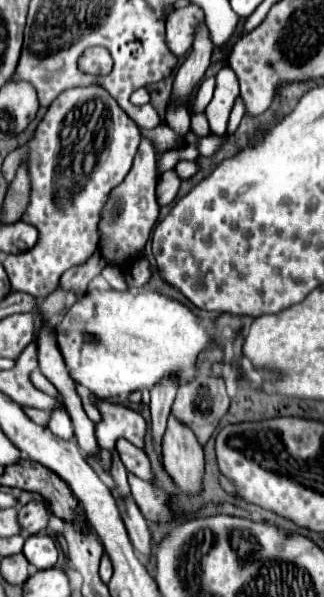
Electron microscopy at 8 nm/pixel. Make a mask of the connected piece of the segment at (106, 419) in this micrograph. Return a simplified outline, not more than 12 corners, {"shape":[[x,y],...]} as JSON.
{"shape":[[102,399],[96,441],[113,449],[128,439],[144,449],[146,421],[138,411]]}

